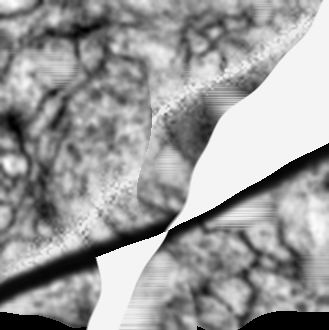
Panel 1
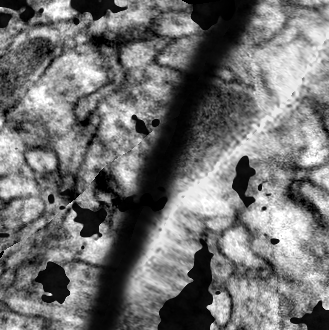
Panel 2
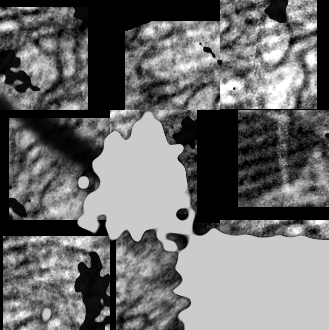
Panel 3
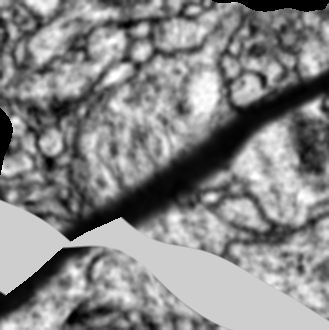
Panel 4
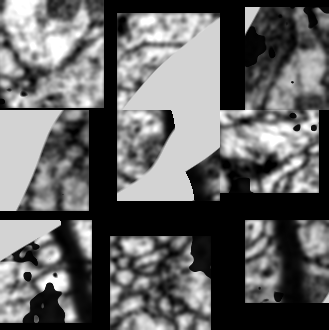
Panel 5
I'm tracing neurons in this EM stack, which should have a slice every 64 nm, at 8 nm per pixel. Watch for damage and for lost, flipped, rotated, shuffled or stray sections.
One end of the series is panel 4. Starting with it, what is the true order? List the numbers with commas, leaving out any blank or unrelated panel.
4, 5, 1, 2, 3

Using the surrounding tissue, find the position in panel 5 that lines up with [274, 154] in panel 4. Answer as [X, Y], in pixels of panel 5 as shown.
[25, 13]

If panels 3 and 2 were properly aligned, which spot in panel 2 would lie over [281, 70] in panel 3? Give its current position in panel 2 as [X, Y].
[281, 41]

